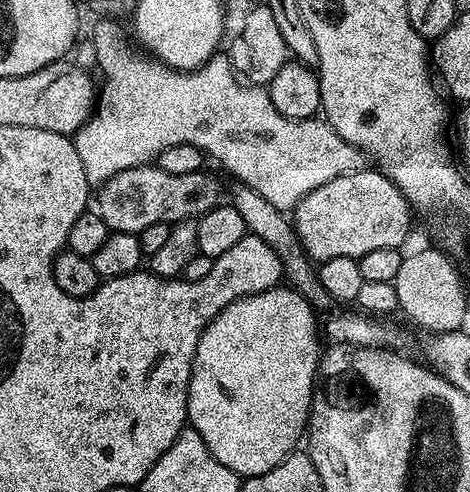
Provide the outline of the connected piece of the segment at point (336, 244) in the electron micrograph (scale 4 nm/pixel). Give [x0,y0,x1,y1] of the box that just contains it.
[291,170,415,262]

